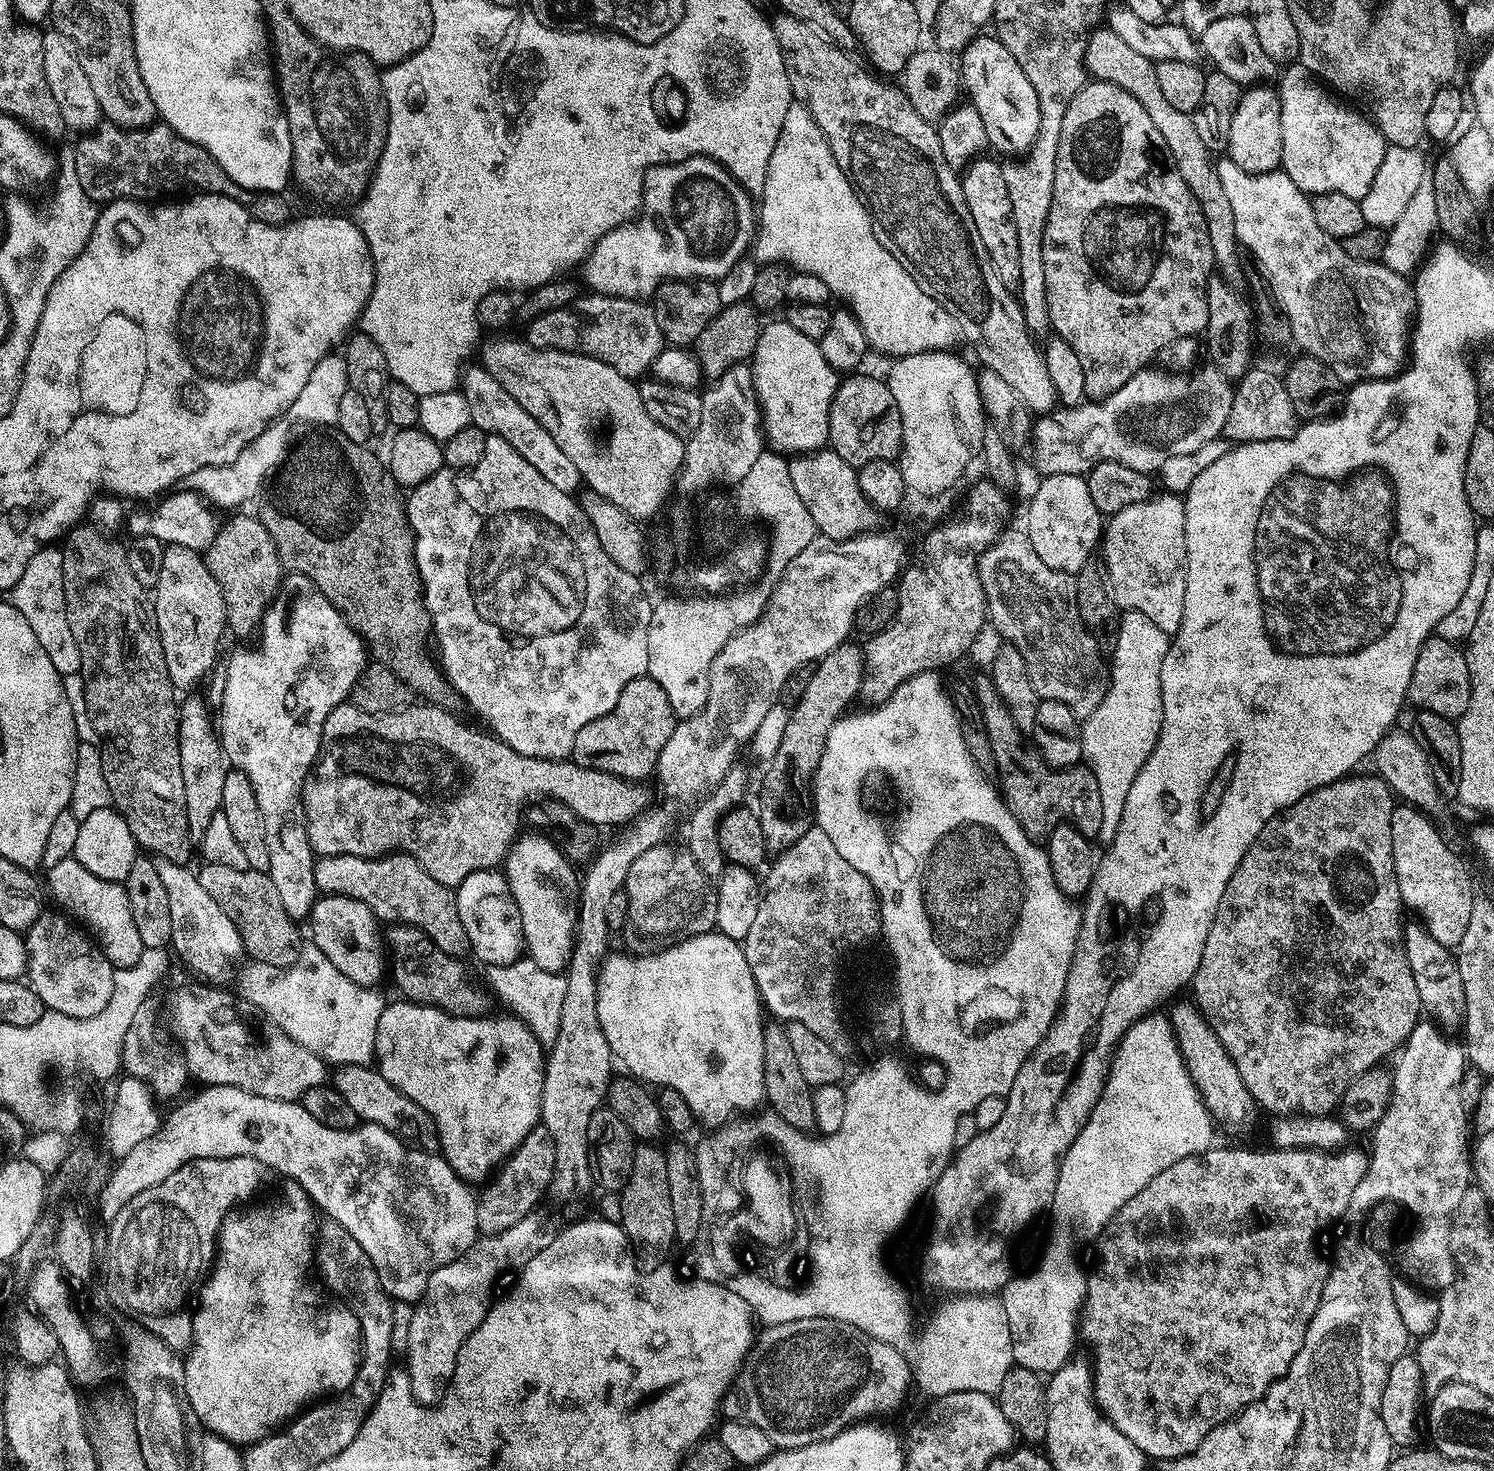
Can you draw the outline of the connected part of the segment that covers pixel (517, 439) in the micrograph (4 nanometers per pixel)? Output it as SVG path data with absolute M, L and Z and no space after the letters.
M469 367L462 376L462 391L466 406L470 406L471 427L481 428L485 434L506 438L506 442L510 442L510 446L514 446L514 450L518 450L518 454L522 454L522 458L526 458L526 462L530 462L530 466L534 466L534 470L538 470L538 474L542 474L546 482L563 492L575 493L575 488L581 487L582 478L574 462L570 462L570 458L562 454L552 435L533 416L526 414L526 410L522 410L522 406L518 406L518 402L514 402L514 398L506 394L504 387L485 368L475 367Z

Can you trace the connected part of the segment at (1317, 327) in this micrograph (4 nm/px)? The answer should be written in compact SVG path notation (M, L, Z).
M1227 158L1217 159L1216 169L1218 170L1218 178L1222 178L1222 187L1226 189L1226 198L1230 198L1230 206L1234 213L1236 239L1239 240L1241 249L1249 252L1252 256L1255 267L1257 269L1260 267L1260 272L1264 275L1264 280L1268 283L1273 298L1280 303L1278 308L1284 319L1288 321L1291 339L1297 340L1304 347L1301 349L1313 360L1320 361L1329 373L1333 372L1338 379L1345 380L1345 385L1351 386L1365 380L1386 380L1397 375L1405 367L1406 357L1410 352L1410 317L1414 312L1413 285L1405 277L1399 276L1394 270L1387 268L1382 262L1374 260L1362 262L1350 258L1350 254L1346 254L1343 243L1330 238L1330 234L1326 234L1326 230L1321 230L1318 227L1318 222L1314 222L1314 210L1309 193L1303 192L1298 186L1294 186L1292 179L1283 170L1252 176L1246 170L1242 170L1233 160Z

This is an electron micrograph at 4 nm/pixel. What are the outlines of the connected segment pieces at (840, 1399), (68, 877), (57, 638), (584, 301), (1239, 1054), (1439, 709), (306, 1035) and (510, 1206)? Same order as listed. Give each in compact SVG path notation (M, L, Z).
M802 1318L798 1322L786 1322L785 1324L774 1324L763 1329L764 1333L759 1333L752 1345L751 1352L748 1353L748 1359L745 1360L743 1368L738 1373L738 1379L734 1384L734 1392L740 1395L740 1408L743 1419L748 1423L758 1426L772 1439L773 1445L777 1449L787 1450L789 1448L805 1448L811 1444L820 1444L823 1440L829 1440L838 1435L839 1432L845 1432L853 1424L871 1421L872 1416L884 1416L887 1412L892 1412L895 1408L900 1408L904 1404L904 1399L908 1396L908 1387L913 1387L913 1376L911 1366L907 1364L906 1358L886 1342L858 1330L858 1326L850 1326L846 1322L838 1322L830 1318Z
M71 858L58 862L58 866L47 869L46 875L48 875L46 888L51 899L53 896L58 903L65 904L69 908L67 911L81 925L88 924L87 931L91 939L111 962L113 969L134 966L134 962L142 958L145 950L142 946L142 937L138 935L138 930L134 926L134 914L130 914L130 898L126 894L123 883L98 878L90 874L86 866L82 866L77 860Z
M56 546L40 549L38 554L27 563L22 578L8 593L9 603L18 610L26 622L30 623L30 630L37 635L38 642L50 657L50 662L58 670L60 676L75 677L81 668L81 651L70 633L70 626L66 621L65 592L62 586L62 558L63 551Z
M581 295L571 304L562 306L562 310L543 312L527 321L527 343L541 350L552 348L556 352L579 352L582 356L606 362L606 366L614 366L614 370L623 376L643 377L666 347L658 318L651 307L643 299L624 300L620 296L587 295Z
M1352 774L1333 784L1315 788L1262 826L1258 838L1250 842L1246 858L1238 862L1234 878L1226 882L1226 894L1222 894L1222 902L1218 902L1218 914L1210 926L1210 934L1206 934L1206 946L1202 946L1202 962L1198 962L1198 970L1190 985L1190 992L1196 995L1196 1007L1230 1054L1234 1066L1238 1066L1238 1074L1242 1074L1246 1090L1250 1090L1253 1101L1259 1107L1261 1104L1266 1111L1276 1112L1272 1114L1327 1116L1335 1113L1345 1090L1363 1072L1384 1062L1392 1051L1393 1055L1422 1020L1418 986L1414 986L1414 974L1410 974L1404 949L1406 909L1398 890L1392 853L1390 818L1397 801L1384 780L1372 774L1360 775Z
M1435 634L1429 636L1422 650L1418 650L1418 658L1414 662L1407 703L1417 704L1417 709L1442 714L1446 719L1456 722L1466 714L1471 697L1470 670L1465 649L1460 644L1451 644L1446 642L1446 638L1438 638Z
M311 942L301 947L300 956L289 968L249 962L240 972L238 996L243 1003L245 1000L253 1004L267 1023L279 1026L325 1065L373 1063L378 1018L382 1018L386 1000L376 990L350 982Z
M537 1126L534 1130L530 1130L530 1134L526 1134L526 1138L523 1140L521 1144L517 1146L515 1150L512 1151L512 1155L508 1157L507 1160L504 1161L502 1167L491 1177L488 1189L483 1193L482 1191L479 1193L477 1202L476 1202L476 1217L478 1218L478 1229L483 1235L493 1236L494 1234L498 1234L504 1230L510 1230L512 1226L522 1218L526 1218L527 1216L533 1215L536 1203L539 1202L540 1199L543 1198L544 1195L549 1195L552 1179L554 1178L554 1170L556 1169L556 1159L554 1158L554 1138L550 1134L550 1130L546 1130L543 1126Z

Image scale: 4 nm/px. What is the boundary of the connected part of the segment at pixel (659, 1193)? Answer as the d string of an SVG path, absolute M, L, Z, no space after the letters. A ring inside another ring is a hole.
M640 1142L636 1145L634 1162L630 1178L619 1193L620 1214L618 1223L630 1237L631 1243L648 1248L655 1242L656 1236L675 1237L674 1209L670 1207L670 1185L666 1175L664 1148L652 1142Z

